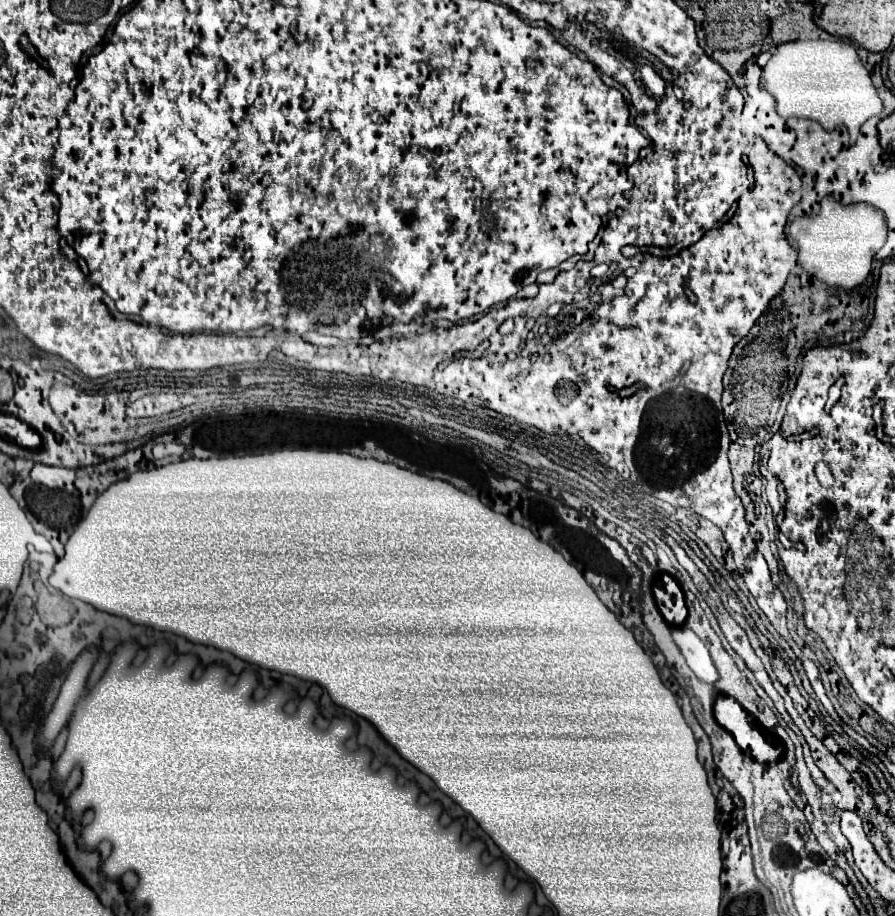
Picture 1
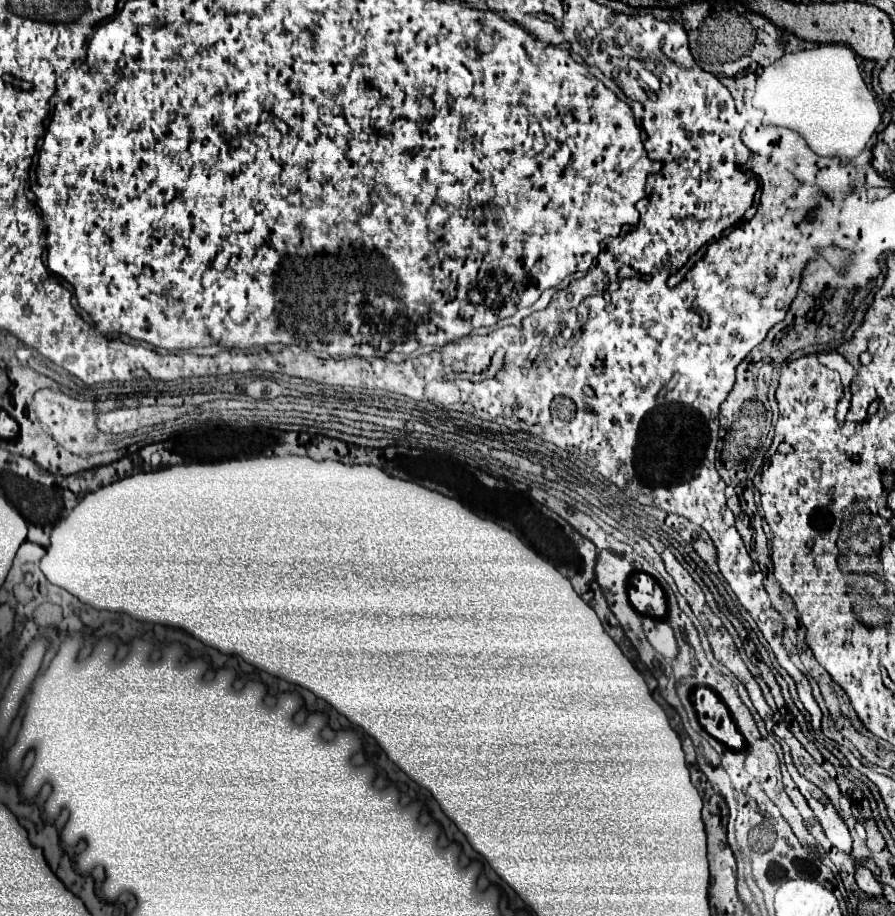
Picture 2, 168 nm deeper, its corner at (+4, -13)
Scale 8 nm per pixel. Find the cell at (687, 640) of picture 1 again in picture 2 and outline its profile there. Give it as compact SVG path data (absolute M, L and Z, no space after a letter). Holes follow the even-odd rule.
M642 617L642 627L644 633L650 641L650 645L668 661L674 661L678 657L678 643L674 637L674 631L664 619L652 619L652 617Z

